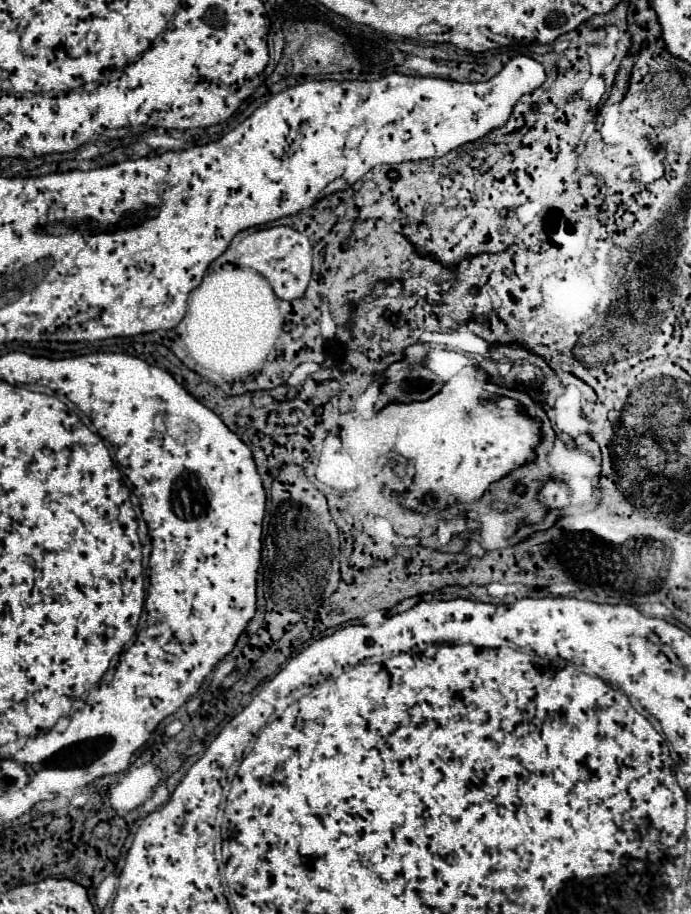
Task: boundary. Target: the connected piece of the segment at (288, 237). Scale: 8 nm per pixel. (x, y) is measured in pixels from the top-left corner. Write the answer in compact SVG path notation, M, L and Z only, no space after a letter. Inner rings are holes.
M269 227L247 235L237 249L237 257L239 263L259 271L271 283L271 287L275 285L275 295L279 299L291 301L303 297L312 278L312 250L311 241L299 231L291 227Z

